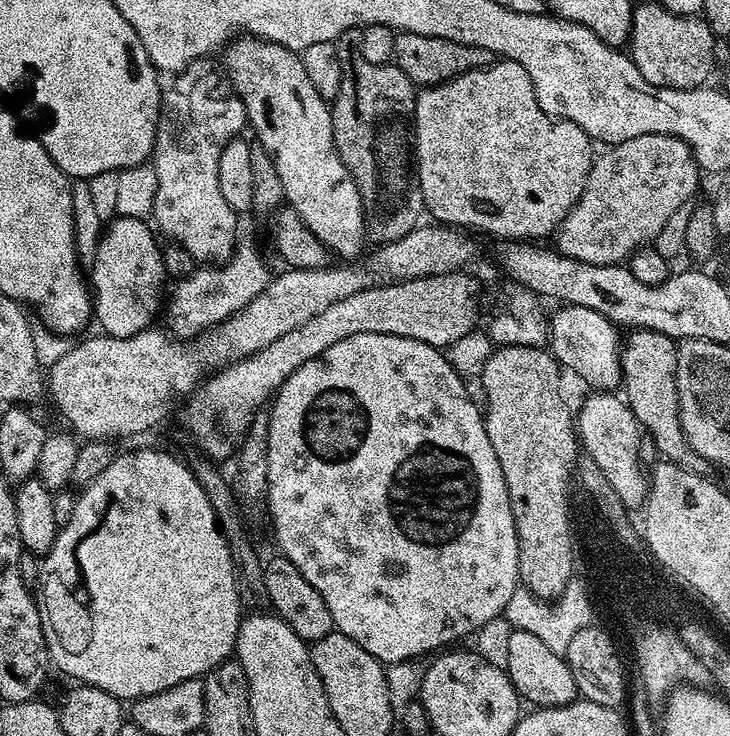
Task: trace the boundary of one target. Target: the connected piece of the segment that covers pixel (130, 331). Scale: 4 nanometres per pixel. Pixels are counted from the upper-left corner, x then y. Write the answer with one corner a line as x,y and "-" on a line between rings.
114,219
112,225
110,223
103,229
100,235
100,241
97,244
97,250
94,255
94,259
91,261
92,264
92,280
90,276
90,292
92,298
92,306
94,309
94,320
95,323
100,323
99,331
105,336
113,336
114,338
130,338
134,334
139,332
145,332
147,328
153,327
157,323
158,317
162,312
162,301
166,296
166,284
164,288
164,280
166,281
166,273
164,271
164,253
162,251
161,245
156,245
157,233
153,231
151,227
147,228
145,221
143,219

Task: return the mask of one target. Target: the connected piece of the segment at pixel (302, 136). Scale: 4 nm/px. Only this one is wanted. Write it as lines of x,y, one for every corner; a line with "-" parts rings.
241,34
223,49
223,71
230,81
248,115
250,132
256,135
255,143
264,148
274,160
274,170
278,170
278,178
282,178
282,190
287,207
293,208
310,226
310,234
318,238
328,248
329,253
336,252
345,261
352,262
365,251
364,232
366,236
366,213
364,199
360,197
360,187
356,179
342,162
334,142
334,126
329,101
314,90
314,82
310,82
310,74
306,74
301,53
291,52
286,46
278,46
269,40
261,40
258,36

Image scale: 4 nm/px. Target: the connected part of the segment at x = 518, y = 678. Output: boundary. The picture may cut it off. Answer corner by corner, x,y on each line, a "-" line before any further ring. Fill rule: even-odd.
525,630
509,631
508,641
504,644
504,660
502,667
507,672
514,690
529,705
536,708
557,708
572,704
578,699
574,674
570,670
567,659
553,652
541,638

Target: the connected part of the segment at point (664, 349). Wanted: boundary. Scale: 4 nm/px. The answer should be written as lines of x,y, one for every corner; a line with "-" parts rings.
637,329
627,336
621,349
621,387
624,399
641,427
649,434
655,443
657,453
668,461
674,462
679,469
698,474
699,477
710,478
714,466
708,459
702,459
698,451
687,442
685,432
682,430
680,411
678,410
677,392
677,345
662,333
654,330

